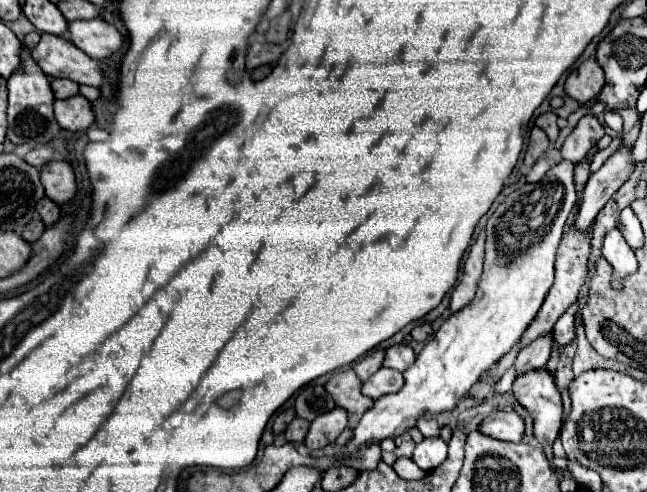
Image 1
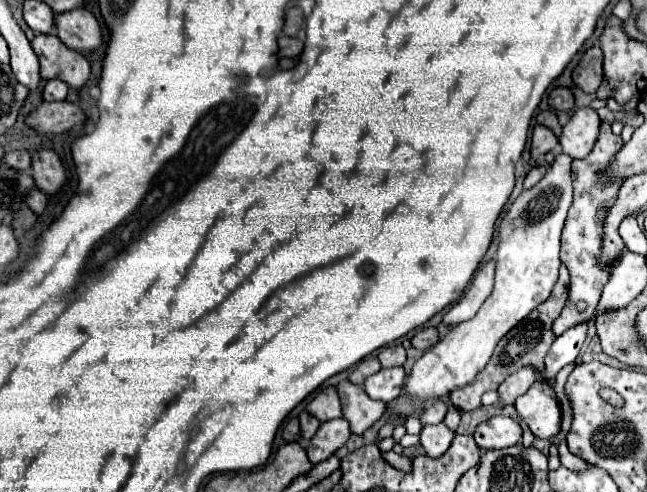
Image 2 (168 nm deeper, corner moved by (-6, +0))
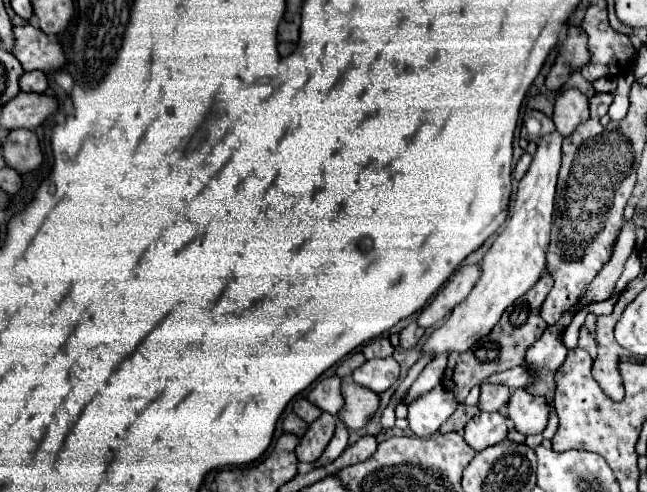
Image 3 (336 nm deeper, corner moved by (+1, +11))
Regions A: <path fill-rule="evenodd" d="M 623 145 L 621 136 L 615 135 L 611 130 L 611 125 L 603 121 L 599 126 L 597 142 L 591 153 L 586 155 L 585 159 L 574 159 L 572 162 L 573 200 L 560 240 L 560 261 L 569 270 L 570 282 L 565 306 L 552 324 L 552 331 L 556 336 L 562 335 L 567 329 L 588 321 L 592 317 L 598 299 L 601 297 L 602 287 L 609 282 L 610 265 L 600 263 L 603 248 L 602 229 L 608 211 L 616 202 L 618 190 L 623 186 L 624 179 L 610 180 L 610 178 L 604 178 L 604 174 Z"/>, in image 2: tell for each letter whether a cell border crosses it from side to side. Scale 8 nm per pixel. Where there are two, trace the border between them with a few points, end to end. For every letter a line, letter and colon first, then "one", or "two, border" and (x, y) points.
A: one

